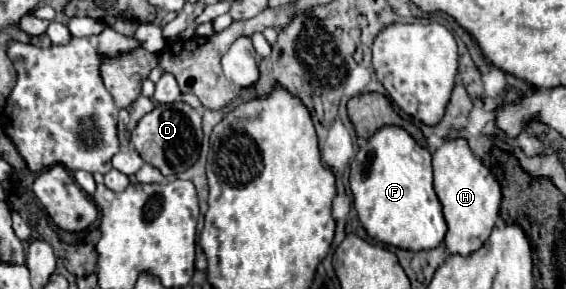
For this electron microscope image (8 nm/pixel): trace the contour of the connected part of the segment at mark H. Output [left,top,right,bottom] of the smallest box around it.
[433,139,501,255]

